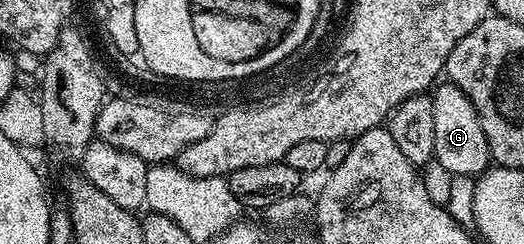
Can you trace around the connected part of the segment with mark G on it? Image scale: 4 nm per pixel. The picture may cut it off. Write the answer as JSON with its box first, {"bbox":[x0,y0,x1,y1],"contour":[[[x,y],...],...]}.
{"bbox":[430,82,492,178],"contour":[[[451,82],[437,83],[430,95],[434,106],[434,160],[455,178],[479,176],[490,167],[492,155],[478,118],[478,110],[474,110],[474,102],[470,102],[464,91]]]}

